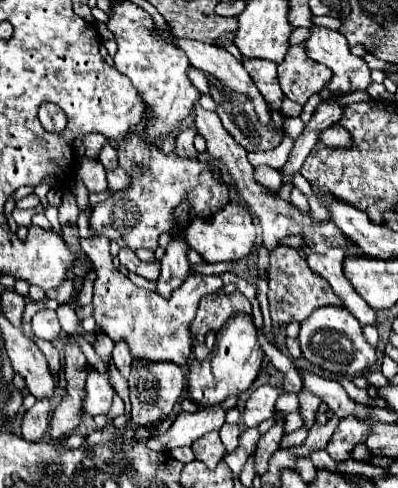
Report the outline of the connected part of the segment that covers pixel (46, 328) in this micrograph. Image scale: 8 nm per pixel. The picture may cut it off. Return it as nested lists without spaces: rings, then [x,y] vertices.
[[[42,310],[38,312],[34,318],[32,318],[32,332],[42,338],[42,340],[54,340],[60,336],[62,328],[58,324],[58,318],[56,318],[56,312],[54,310]]]

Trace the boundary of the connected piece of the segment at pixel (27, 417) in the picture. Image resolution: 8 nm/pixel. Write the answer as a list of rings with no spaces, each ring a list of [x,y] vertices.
[[[38,400],[34,408],[24,412],[22,438],[38,442],[48,428],[48,418],[50,418],[50,400]]]

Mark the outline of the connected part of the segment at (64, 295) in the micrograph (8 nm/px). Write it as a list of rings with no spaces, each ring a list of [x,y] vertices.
[[[69,273],[67,279],[58,288],[52,288],[52,290],[46,292],[46,298],[56,298],[60,304],[66,304],[72,296],[72,290],[74,290],[74,282],[72,275]]]

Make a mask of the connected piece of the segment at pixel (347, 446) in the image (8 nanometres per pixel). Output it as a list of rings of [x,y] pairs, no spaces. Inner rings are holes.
[[[344,418],[340,420],[336,432],[332,434],[326,452],[334,462],[346,462],[352,458],[352,450],[356,444],[366,438],[366,434],[372,430],[370,422],[354,422],[354,418]]]

